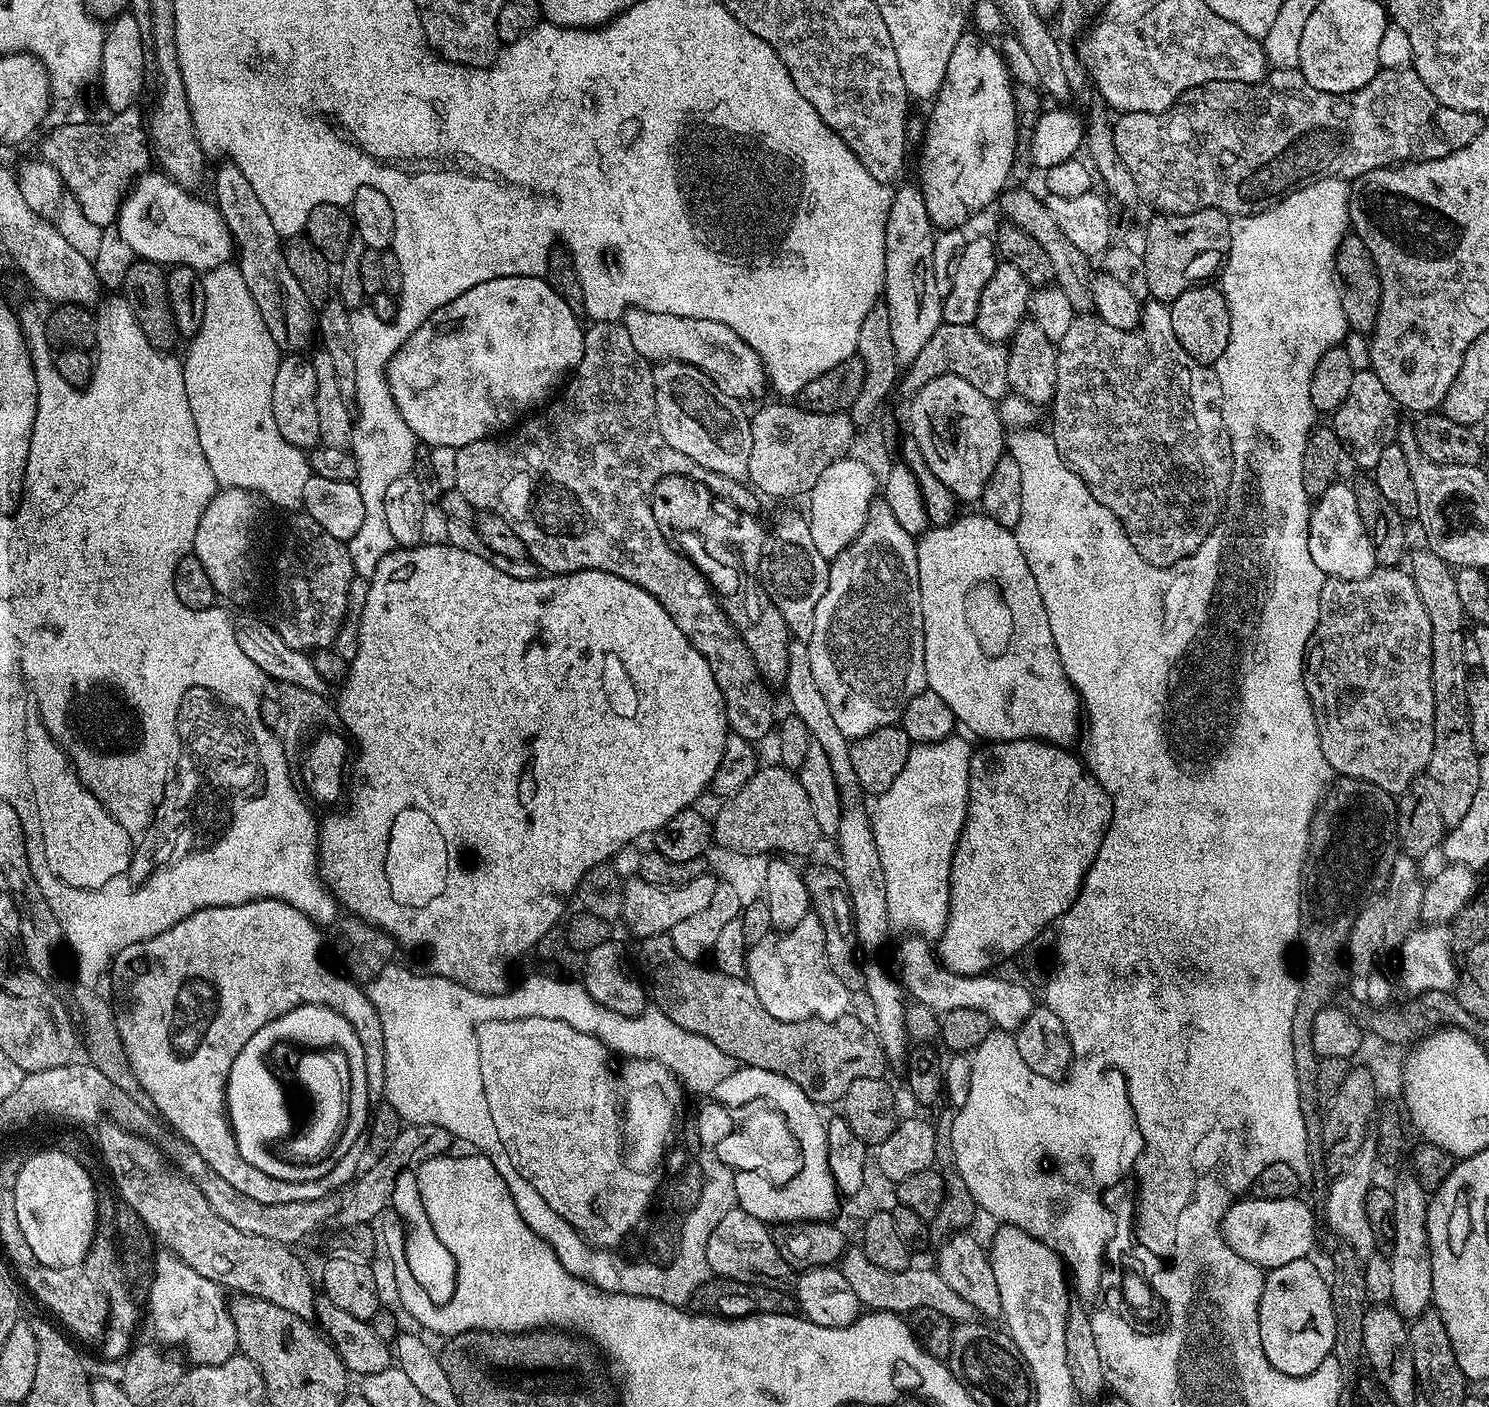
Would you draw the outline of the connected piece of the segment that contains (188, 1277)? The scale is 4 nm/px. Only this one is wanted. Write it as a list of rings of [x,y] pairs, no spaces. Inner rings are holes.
[[[160,1250],[157,1254],[156,1277],[148,1288],[148,1300],[152,1303],[148,1312],[161,1336],[159,1339],[165,1345],[181,1344],[192,1355],[193,1365],[221,1364],[226,1358],[237,1355],[238,1334],[234,1330],[229,1297],[224,1295],[226,1292],[221,1285],[210,1278],[202,1278],[198,1270],[186,1266],[173,1252]]]

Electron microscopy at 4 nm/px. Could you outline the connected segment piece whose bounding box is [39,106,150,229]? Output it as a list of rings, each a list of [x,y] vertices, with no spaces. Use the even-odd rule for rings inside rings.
[[[133,106],[109,115],[105,124],[89,122],[52,128],[40,144],[39,155],[58,172],[71,199],[76,199],[75,207],[102,229],[116,223],[122,199],[120,183],[141,175],[150,164],[146,124],[138,109]]]

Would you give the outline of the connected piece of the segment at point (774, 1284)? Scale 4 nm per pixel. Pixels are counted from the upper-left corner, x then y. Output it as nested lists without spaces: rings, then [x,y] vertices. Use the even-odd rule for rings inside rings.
[[[739,1206],[732,1208],[730,1214],[726,1214],[726,1218],[718,1222],[718,1226],[714,1226],[710,1242],[706,1242],[706,1262],[709,1269],[721,1280],[757,1284],[783,1292],[789,1291],[797,1278],[797,1273],[788,1265],[786,1258],[782,1258],[769,1225]]]

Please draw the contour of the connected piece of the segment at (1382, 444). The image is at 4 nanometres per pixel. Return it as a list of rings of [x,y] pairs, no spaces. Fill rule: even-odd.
[[[1357,370],[1350,382],[1350,394],[1346,394],[1346,402],[1338,406],[1331,413],[1330,427],[1336,431],[1341,445],[1352,455],[1352,460],[1360,468],[1375,469],[1378,457],[1386,446],[1390,446],[1397,439],[1398,429],[1401,427],[1401,413],[1398,405],[1390,394],[1386,394],[1386,386],[1378,382],[1378,378],[1370,370]]]

